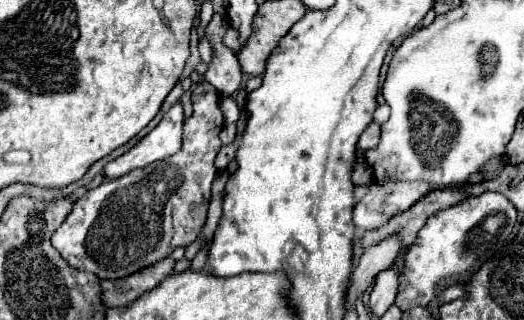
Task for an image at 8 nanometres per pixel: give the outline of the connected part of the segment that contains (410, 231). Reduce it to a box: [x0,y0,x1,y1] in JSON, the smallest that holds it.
[364,190,468,248]

